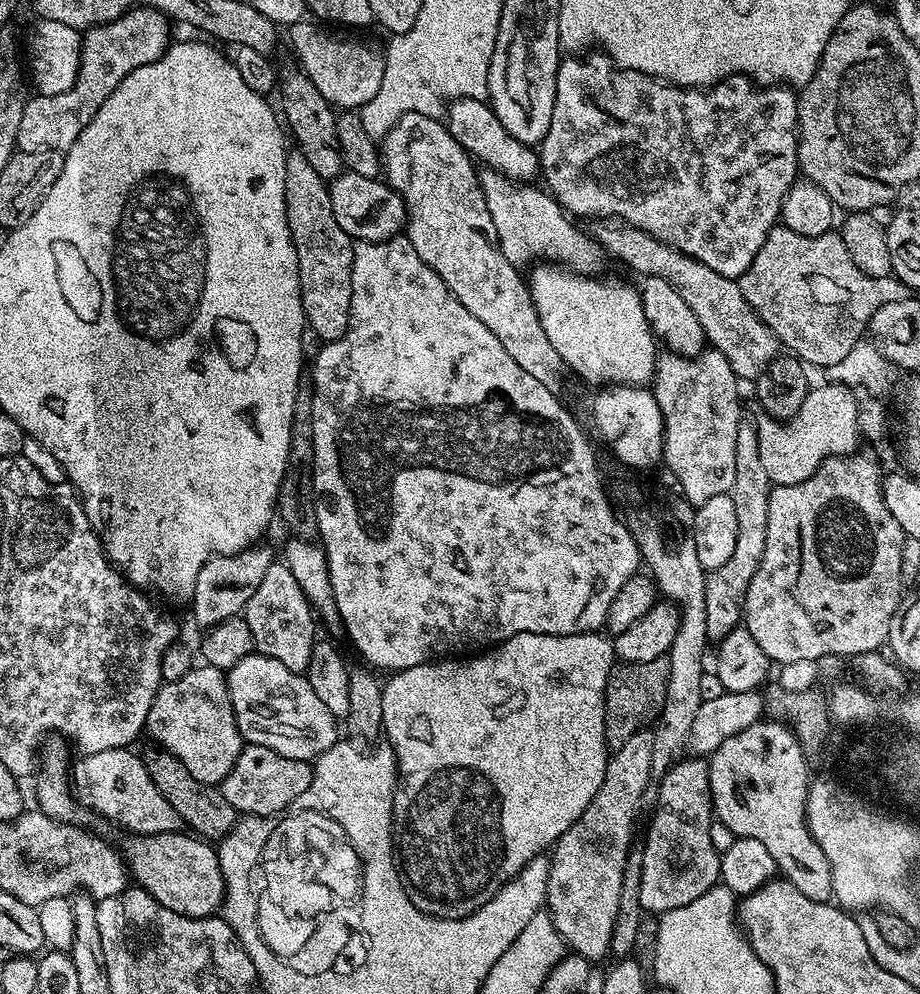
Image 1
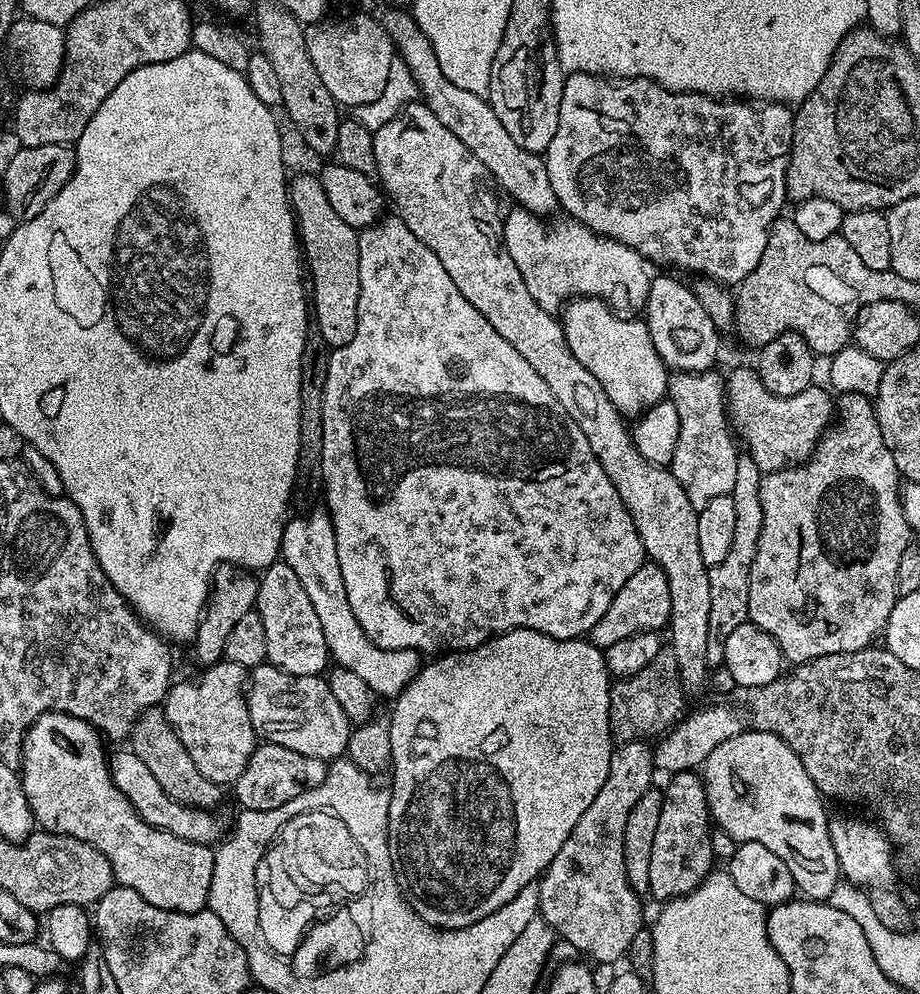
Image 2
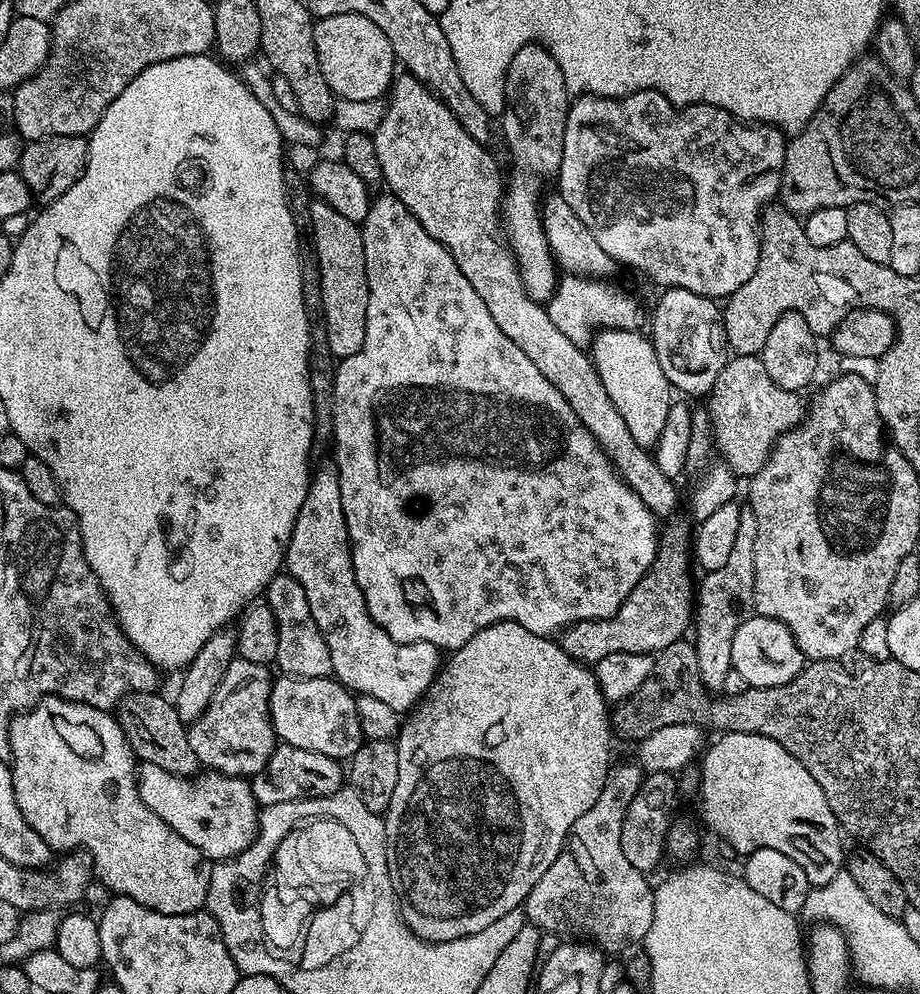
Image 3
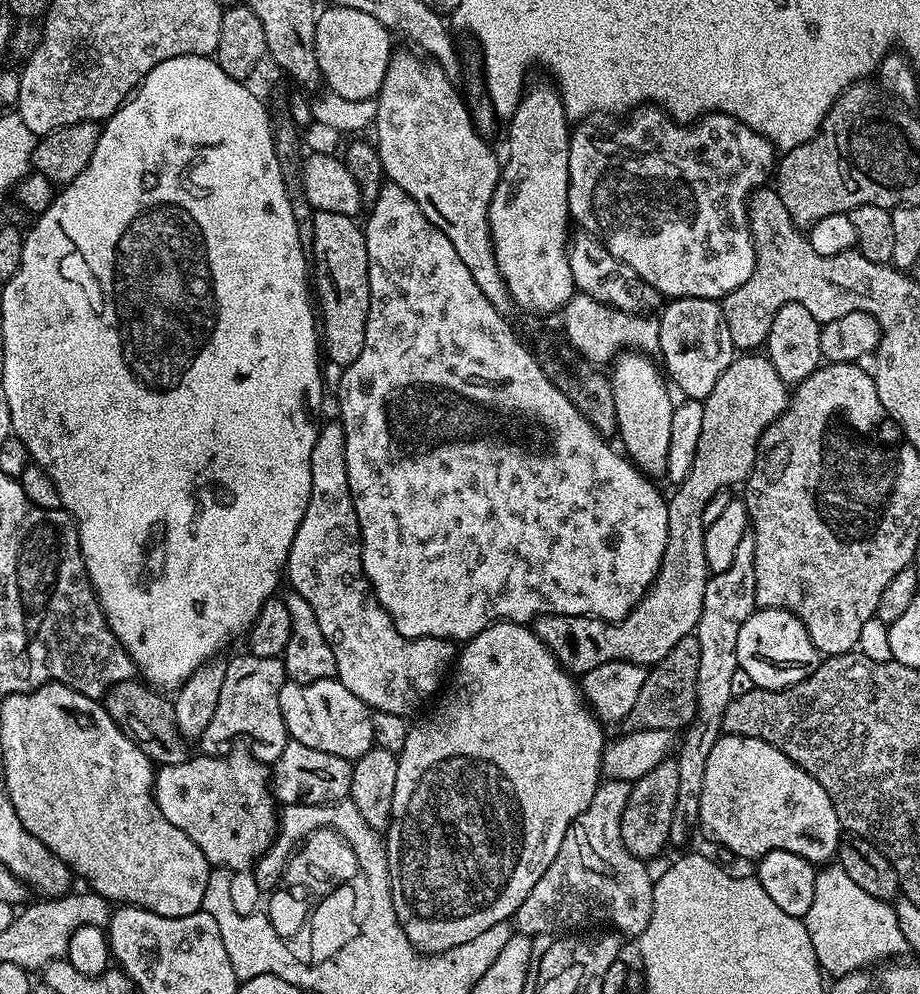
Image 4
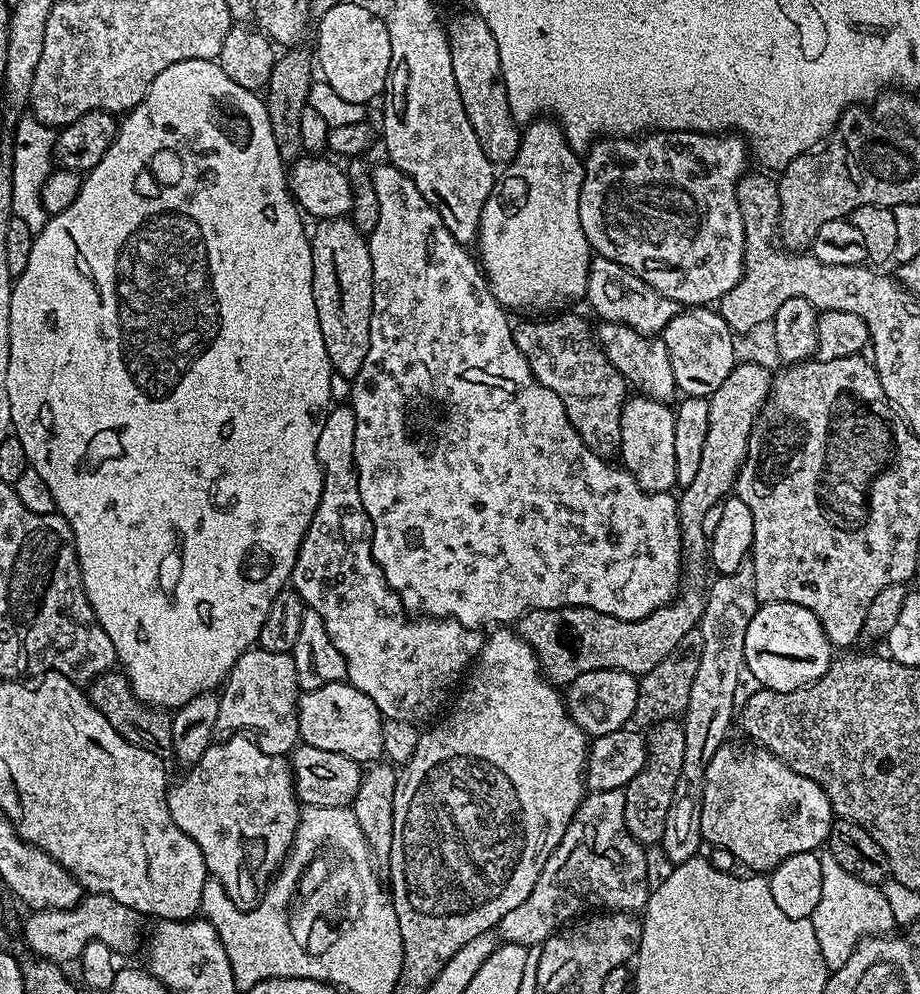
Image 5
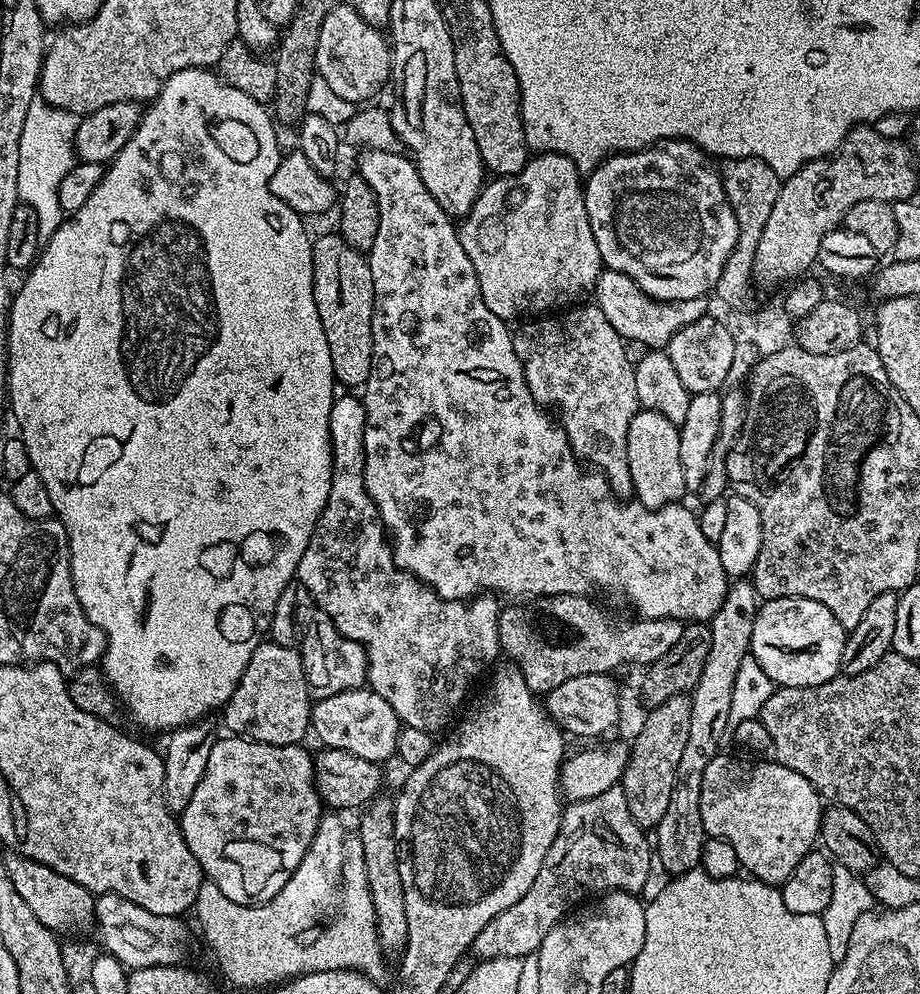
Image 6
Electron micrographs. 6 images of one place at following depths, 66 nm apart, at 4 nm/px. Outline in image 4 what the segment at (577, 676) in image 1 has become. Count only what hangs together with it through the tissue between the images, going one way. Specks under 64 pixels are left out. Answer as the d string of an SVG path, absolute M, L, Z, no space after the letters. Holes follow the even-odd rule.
M498 620L467 641L459 649L454 661L454 675L447 681L446 691L435 704L436 709L425 720L418 721L413 728L411 725L404 733L404 745L396 757L397 782L394 789L393 812L386 831L388 885L392 888L392 901L397 906L408 904L409 910L412 911L410 939L416 945L417 952L421 954L454 950L454 946L462 946L462 942L478 938L478 934L490 930L490 926L498 926L515 917L518 906L526 902L526 894L534 890L534 882L538 882L538 878L546 874L546 866L554 862L562 846L562 838L566 838L566 830L576 821L578 814L582 814L582 810L590 806L590 798L594 798L596 786L602 780L600 754L604 751L606 743L605 729L593 716L573 673L560 665L556 655L524 622Z

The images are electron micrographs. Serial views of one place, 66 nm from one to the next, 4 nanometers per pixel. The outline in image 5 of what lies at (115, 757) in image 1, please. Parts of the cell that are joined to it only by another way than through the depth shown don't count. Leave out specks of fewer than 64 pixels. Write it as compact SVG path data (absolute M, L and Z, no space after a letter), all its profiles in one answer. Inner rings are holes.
M232 734L221 740L224 740L221 744L213 742L206 754L185 771L188 773L169 787L168 805L174 822L202 850L209 873L219 880L238 907L247 910L257 903L258 893L269 883L268 875L279 869L293 851L302 804L293 784L292 765L285 757L266 754L259 743L252 741L251 744L248 741L251 739L244 734Z

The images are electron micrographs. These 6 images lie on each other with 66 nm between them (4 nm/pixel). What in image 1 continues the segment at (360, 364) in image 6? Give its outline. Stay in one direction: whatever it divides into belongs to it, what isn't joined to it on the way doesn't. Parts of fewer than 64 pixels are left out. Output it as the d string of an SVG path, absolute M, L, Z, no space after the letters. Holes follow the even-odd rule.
M299 150L286 162L286 218L300 267L300 297L307 327L327 342L342 338L350 322L352 297L353 239L338 226L330 206L329 181L323 180Z

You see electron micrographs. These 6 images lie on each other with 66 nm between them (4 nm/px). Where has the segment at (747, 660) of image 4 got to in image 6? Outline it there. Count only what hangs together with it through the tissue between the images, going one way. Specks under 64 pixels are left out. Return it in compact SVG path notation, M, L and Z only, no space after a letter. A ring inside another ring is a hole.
M787 596L777 600L765 600L759 605L756 613L750 654L776 686L781 688L822 686L822 682L830 682L841 671L840 659L845 635L846 629L840 625L838 618L834 618L834 614L826 606L822 606L822 602L814 602L814 598Z

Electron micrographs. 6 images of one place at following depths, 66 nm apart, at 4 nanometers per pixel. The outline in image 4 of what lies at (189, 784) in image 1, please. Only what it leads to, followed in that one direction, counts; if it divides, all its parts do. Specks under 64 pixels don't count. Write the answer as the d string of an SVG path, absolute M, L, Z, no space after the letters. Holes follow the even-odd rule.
M133 678L126 682L118 682L109 690L102 701L104 708L114 718L114 722L133 742L152 760L153 765L181 764L189 759L189 741L184 739L178 730L178 722L174 722L174 706L163 691Z

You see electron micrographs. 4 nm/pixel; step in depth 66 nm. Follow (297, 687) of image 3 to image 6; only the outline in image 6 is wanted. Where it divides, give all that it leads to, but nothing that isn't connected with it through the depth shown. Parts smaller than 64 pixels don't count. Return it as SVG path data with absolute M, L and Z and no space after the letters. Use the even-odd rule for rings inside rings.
M365 686L316 700L312 706L310 732L321 740L324 748L350 750L350 754L358 754L358 758L385 762L392 755L397 755L402 725L394 712L394 706L390 706L382 694Z

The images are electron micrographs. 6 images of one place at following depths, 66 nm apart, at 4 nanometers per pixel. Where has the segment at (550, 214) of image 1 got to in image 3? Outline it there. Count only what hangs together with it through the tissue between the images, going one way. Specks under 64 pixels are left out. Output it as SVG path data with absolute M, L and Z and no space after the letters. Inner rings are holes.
M571 274L565 275L557 283L556 291L546 302L548 317L554 326L558 326L558 330L562 330L562 334L566 334L566 338L570 338L570 342L587 345L598 326L601 329L617 328L626 332L639 332L649 327L649 309L640 308L639 302L630 293L608 283L612 282Z

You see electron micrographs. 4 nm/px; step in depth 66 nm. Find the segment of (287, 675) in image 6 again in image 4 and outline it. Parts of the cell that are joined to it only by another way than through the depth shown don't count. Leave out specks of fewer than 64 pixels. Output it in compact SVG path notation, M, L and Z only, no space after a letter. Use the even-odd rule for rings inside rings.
M251 654L236 656L227 661L226 682L222 682L222 694L218 698L218 706L214 710L214 718L210 718L210 726L200 735L198 741L199 751L205 756L221 755L222 750L233 747L232 740L249 740L250 751L255 760L265 766L272 766L282 750L286 749L290 739L286 730L286 722L282 718L280 709L280 691L286 682L284 661L279 656L274 658L258 658Z

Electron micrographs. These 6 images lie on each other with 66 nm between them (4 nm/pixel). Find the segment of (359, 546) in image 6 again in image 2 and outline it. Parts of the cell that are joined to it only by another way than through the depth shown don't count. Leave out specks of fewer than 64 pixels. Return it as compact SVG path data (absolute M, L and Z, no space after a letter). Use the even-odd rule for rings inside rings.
M323 507L316 508L305 516L295 516L285 523L280 539L280 556L283 563L288 564L294 574L298 574L298 579L310 597L310 606L314 606L314 611L318 613L322 634L326 634L329 657L339 667L350 670L350 674L358 674L358 678L366 682L369 692L377 697L399 696L400 691L419 674L422 667L421 653L415 650L395 652L379 648L364 633L346 598L346 582L342 582L342 566L338 566L338 542L331 516Z

